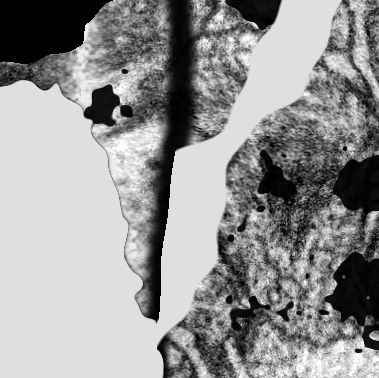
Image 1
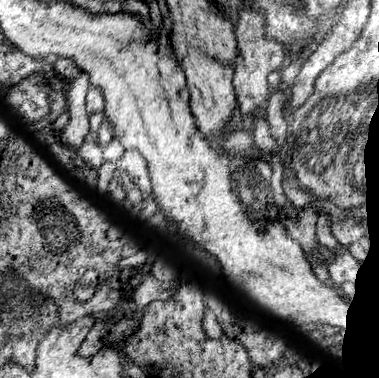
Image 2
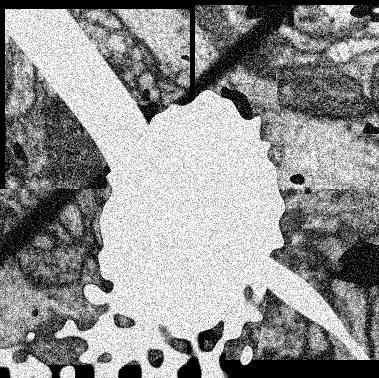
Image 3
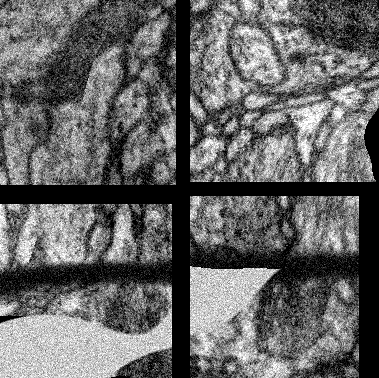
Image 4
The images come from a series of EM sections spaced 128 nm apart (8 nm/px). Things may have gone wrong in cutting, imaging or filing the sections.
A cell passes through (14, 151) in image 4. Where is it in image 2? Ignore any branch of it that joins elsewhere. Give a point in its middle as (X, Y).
(256, 57)

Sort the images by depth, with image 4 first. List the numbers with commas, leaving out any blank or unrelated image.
4, 2, 1, 3

